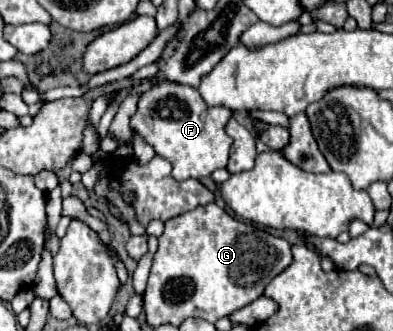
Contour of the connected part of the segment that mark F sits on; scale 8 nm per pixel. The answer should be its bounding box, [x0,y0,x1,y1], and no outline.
[130,83,234,181]

